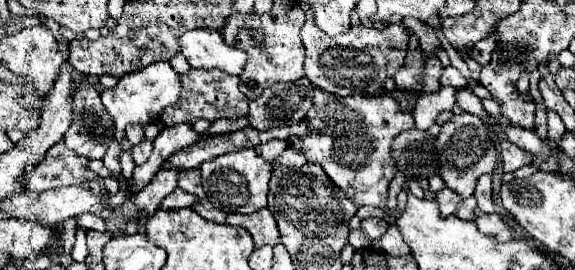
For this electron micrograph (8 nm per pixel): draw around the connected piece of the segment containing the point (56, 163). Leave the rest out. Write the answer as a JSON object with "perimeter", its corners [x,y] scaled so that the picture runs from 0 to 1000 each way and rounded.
{"perimeter":[[[104,522],[80,559],[80,581],[66,611],[52,619],[42,641],[38,670],[45,700],[56,700],[56,707],[77,707],[77,700],[97,700],[97,693],[118,693],[118,685],[146,685],[163,722],[177,715],[177,730],[184,730],[188,707],[174,685],[170,648],[153,626],[153,596],[157,589],[139,581],[125,567],[122,552],[115,552],[111,522]]]}

